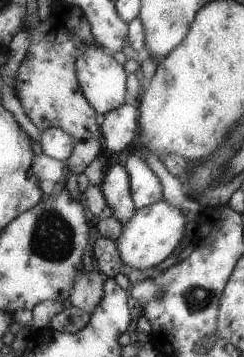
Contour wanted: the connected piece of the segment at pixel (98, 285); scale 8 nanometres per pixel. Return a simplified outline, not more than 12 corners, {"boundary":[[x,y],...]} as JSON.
{"boundary":[[96,269],[82,270],[70,304],[90,315],[100,302],[104,281]]}

